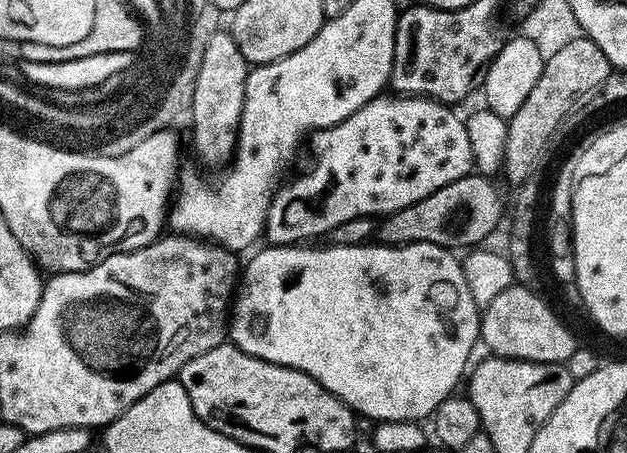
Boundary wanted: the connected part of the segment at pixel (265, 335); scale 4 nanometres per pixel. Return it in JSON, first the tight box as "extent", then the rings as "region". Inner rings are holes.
{"extent":[228,243,480,423],"region":[[[322,243],[319,249],[306,249],[310,247],[303,247],[301,244],[297,245],[270,245],[262,249],[250,262],[245,262],[244,272],[240,277],[240,292],[233,298],[232,312],[228,318],[228,337],[237,349],[243,349],[248,355],[259,357],[265,361],[271,361],[277,365],[284,367],[292,367],[296,371],[304,371],[312,379],[316,379],[316,383],[320,383],[332,395],[346,404],[347,407],[354,410],[355,414],[366,417],[371,417],[371,422],[377,423],[379,421],[417,421],[421,422],[422,417],[429,418],[436,411],[436,407],[440,407],[440,403],[444,403],[444,399],[448,399],[455,392],[454,389],[458,385],[458,380],[467,372],[468,366],[471,364],[470,352],[474,349],[474,344],[477,346],[480,341],[480,307],[472,299],[472,291],[468,291],[468,283],[464,279],[464,271],[462,270],[461,260],[451,250],[433,245],[432,243],[412,243],[411,245],[379,245],[377,243],[367,243],[364,245],[331,245],[329,243]]]}

